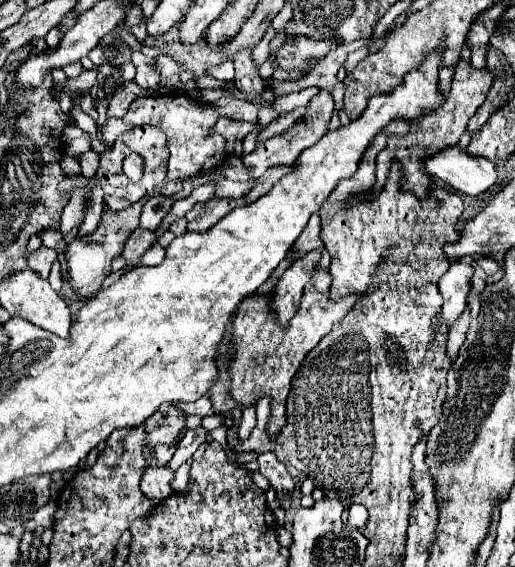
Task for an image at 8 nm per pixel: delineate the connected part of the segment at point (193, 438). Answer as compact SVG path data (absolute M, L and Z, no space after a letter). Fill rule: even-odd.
M195 427L193 431L187 431L185 437L181 439L181 443L177 445L175 455L171 457L171 461L167 463L167 467L169 467L171 471L177 471L185 461L189 461L189 459L193 457L193 453L195 453L197 447L205 441L205 437L207 437L207 431L201 429L201 427Z

